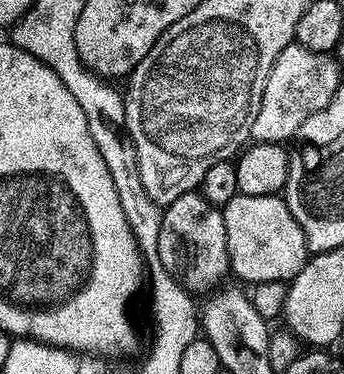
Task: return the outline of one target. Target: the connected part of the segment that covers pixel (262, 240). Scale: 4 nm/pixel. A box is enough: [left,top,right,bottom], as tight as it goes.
[222,194,308,286]

